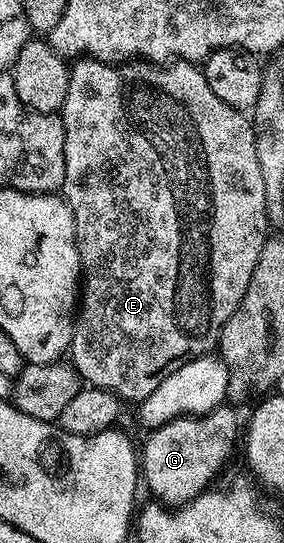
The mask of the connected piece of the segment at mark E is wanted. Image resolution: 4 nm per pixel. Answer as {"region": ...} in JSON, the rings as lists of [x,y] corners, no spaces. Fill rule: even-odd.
{"region":[[[89,58],[75,64],[78,65],[70,68],[68,94],[60,109],[66,159],[66,173],[60,192],[72,210],[74,241],[78,257],[82,259],[80,307],[76,312],[68,360],[87,385],[115,393],[126,402],[141,402],[152,394],[152,390],[156,390],[156,386],[160,386],[160,382],[164,382],[164,378],[176,374],[180,366],[217,349],[224,322],[228,322],[240,306],[244,290],[248,290],[248,282],[252,282],[260,250],[268,239],[264,174],[260,174],[260,158],[256,158],[253,123],[247,113],[236,111],[228,106],[228,102],[220,102],[220,98],[212,94],[212,86],[208,86],[201,67],[190,62],[174,62],[162,67],[146,62],[115,66]]]}

